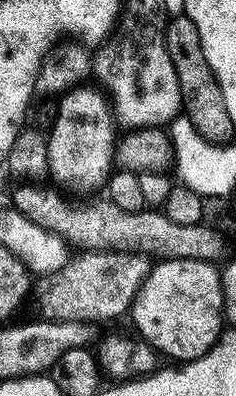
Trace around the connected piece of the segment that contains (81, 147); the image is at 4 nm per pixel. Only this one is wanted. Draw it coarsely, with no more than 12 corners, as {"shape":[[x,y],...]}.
{"shape":[[99,86],[59,96],[48,172],[96,191],[114,167],[118,124]]}

